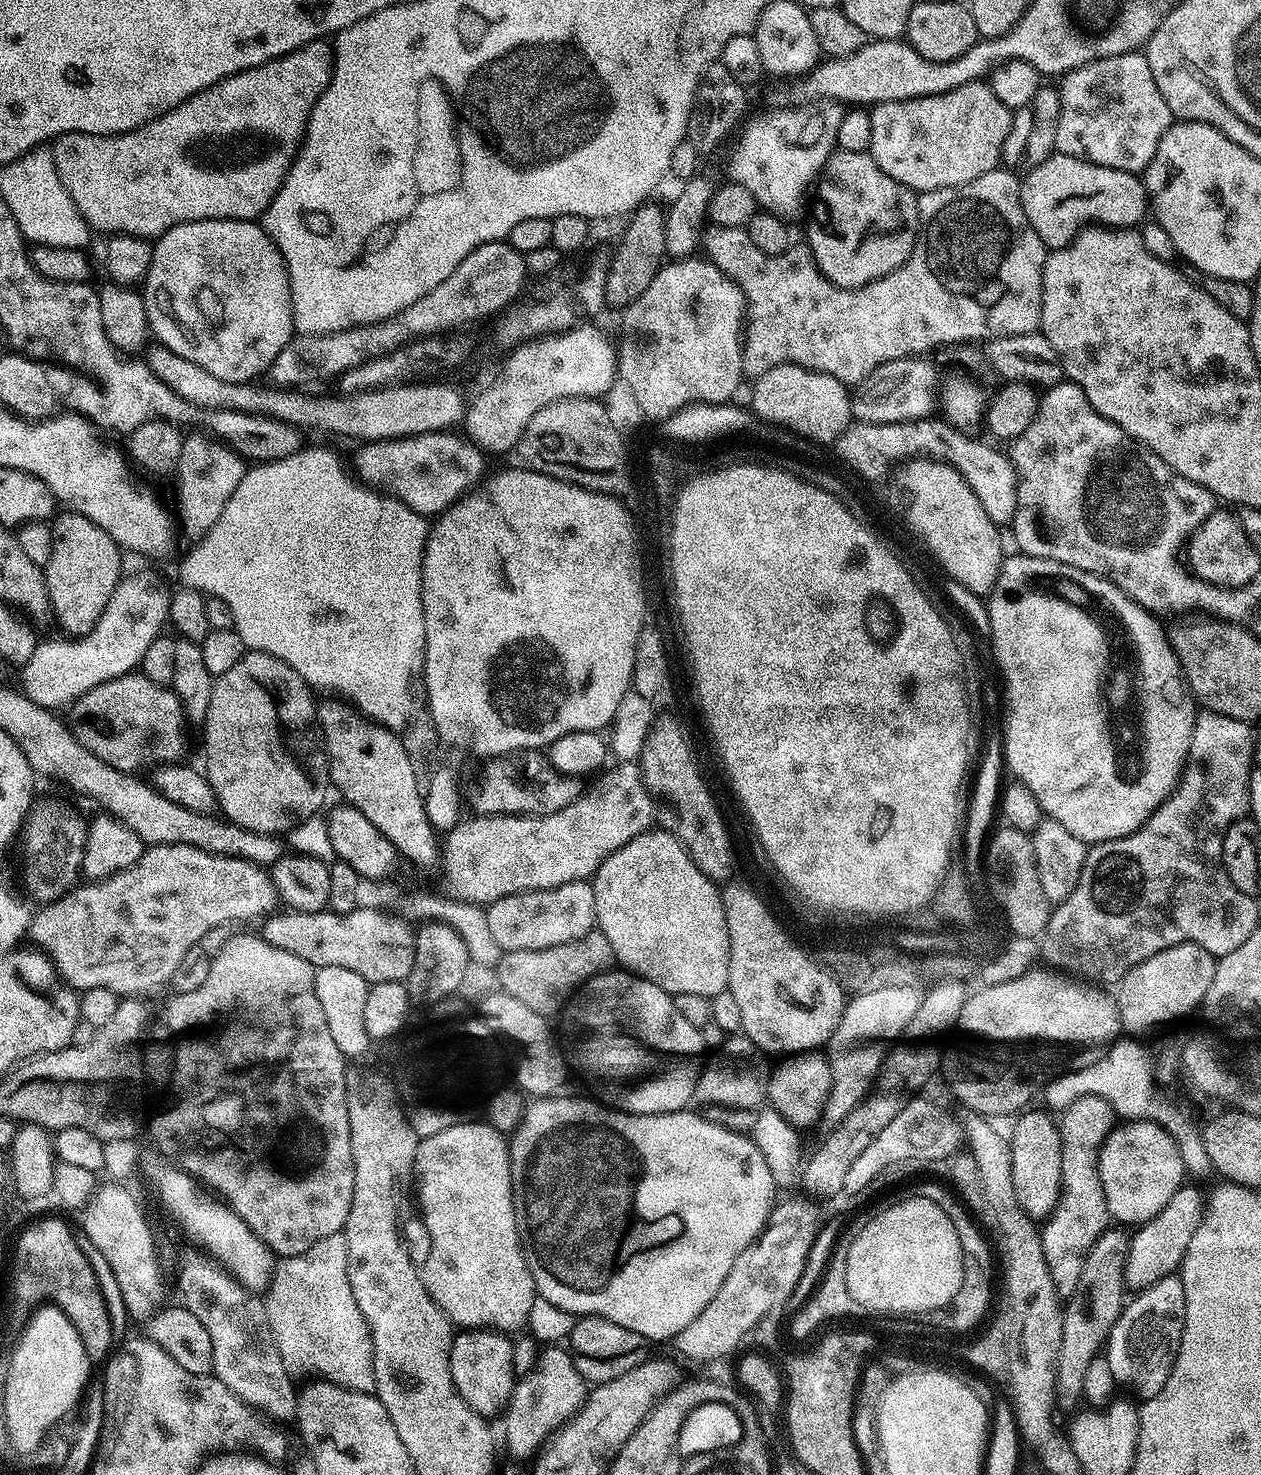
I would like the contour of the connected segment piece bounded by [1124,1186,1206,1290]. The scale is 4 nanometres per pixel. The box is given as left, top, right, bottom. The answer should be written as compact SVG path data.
M1181 1186L1170 1198L1170 1202L1157 1216L1139 1225L1128 1241L1128 1257L1124 1267L1124 1283L1129 1289L1143 1290L1154 1286L1162 1278L1173 1275L1179 1269L1186 1254L1186 1246L1190 1246L1190 1238L1194 1238L1194 1230L1204 1217L1205 1197L1200 1196L1196 1188Z

